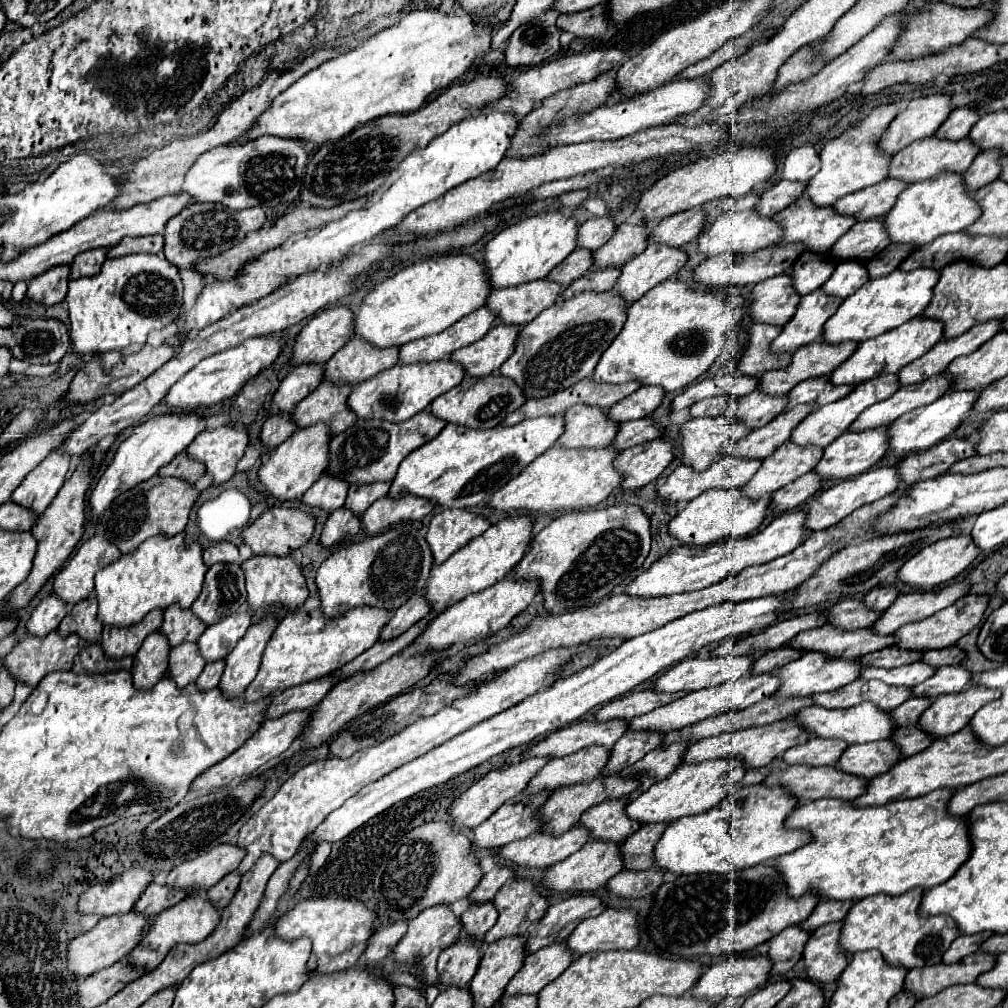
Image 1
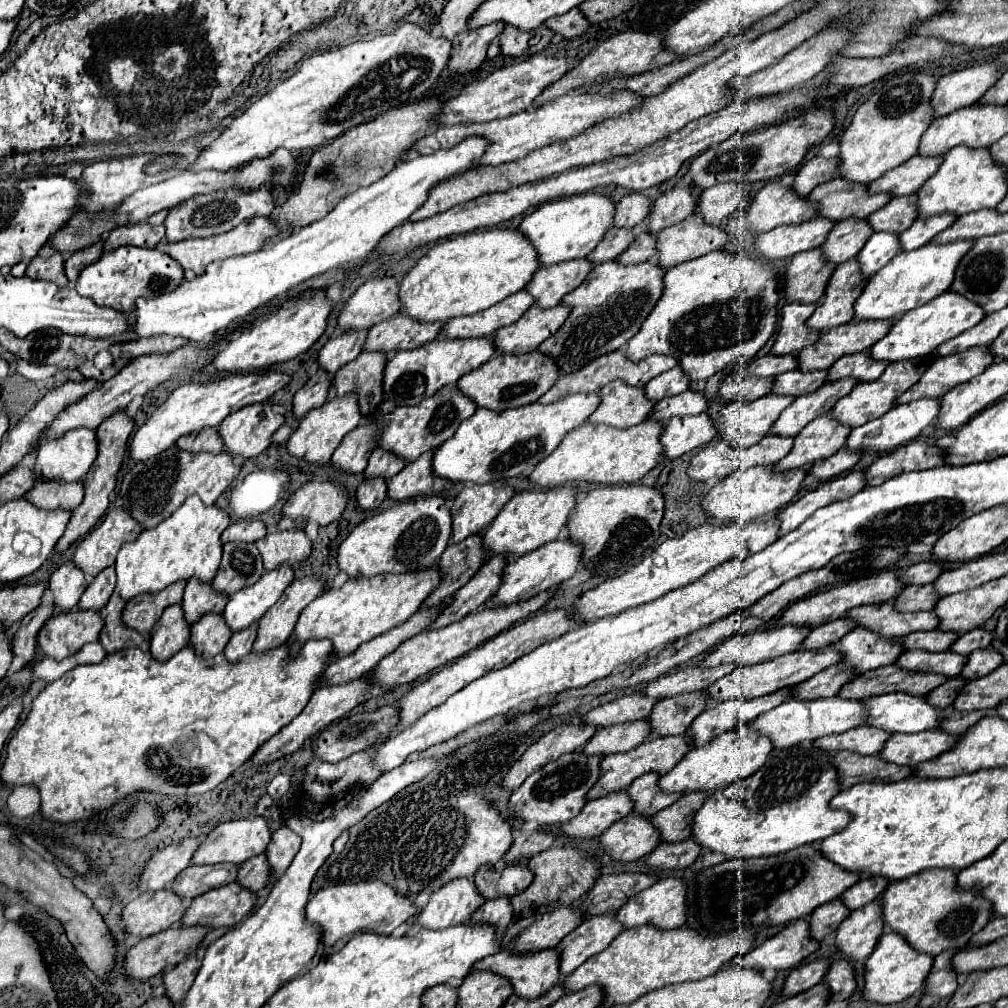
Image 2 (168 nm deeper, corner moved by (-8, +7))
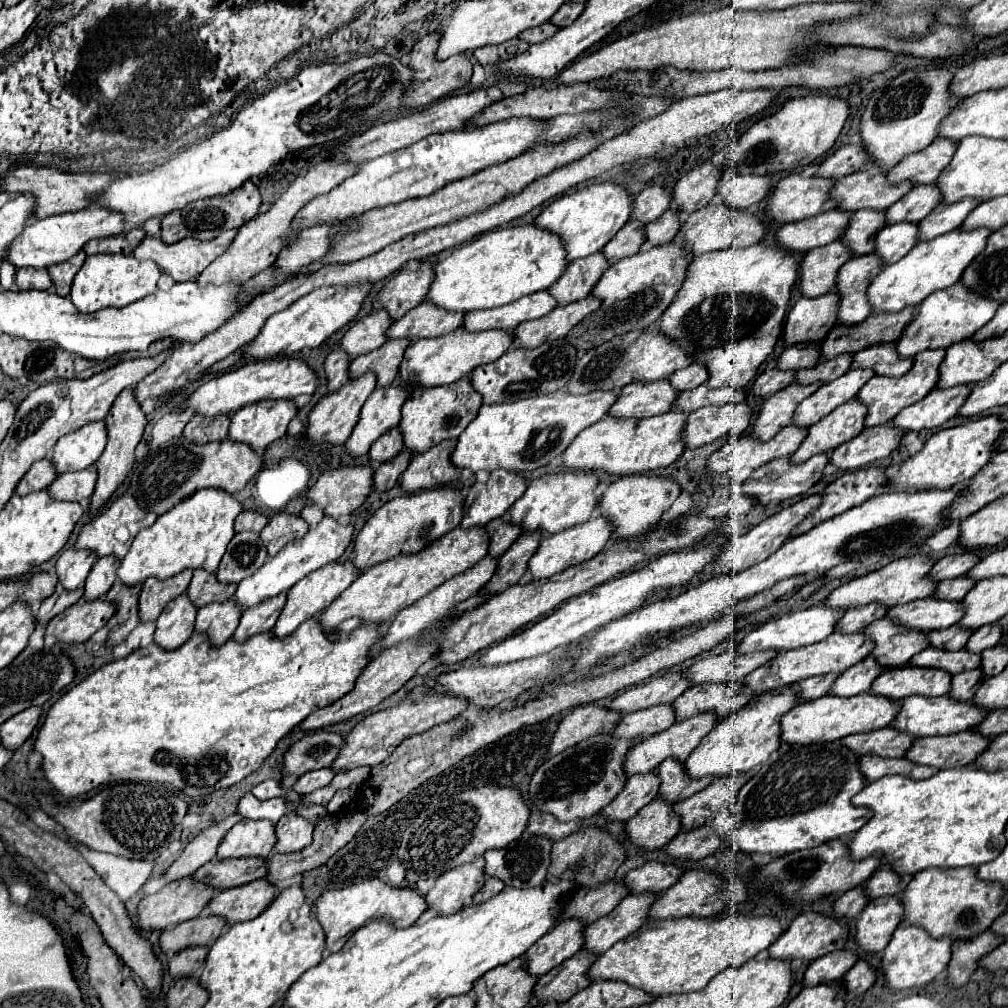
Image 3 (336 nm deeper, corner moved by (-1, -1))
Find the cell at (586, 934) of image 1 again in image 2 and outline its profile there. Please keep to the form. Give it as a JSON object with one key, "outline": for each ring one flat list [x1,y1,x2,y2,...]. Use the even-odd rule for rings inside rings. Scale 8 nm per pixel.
{"outline":[[664,878,654,886,638,892,618,910,618,920,626,928,654,924,658,928,678,928,686,922,688,888,682,878]]}

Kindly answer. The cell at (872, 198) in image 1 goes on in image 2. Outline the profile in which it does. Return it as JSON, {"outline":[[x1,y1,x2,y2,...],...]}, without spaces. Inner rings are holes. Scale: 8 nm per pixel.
{"outline":[[912,156,902,166,892,168,886,172,886,176,880,176,874,180,874,184,868,184,870,194,874,192,890,192,894,196,904,196,910,192,918,192,922,184,938,170,938,164,942,162,942,156]]}

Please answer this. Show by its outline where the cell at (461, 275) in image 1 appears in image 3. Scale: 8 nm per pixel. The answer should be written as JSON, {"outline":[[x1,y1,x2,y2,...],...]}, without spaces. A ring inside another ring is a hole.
{"outline":[[511,226,485,232,445,256,435,264,435,278,425,302,449,312,473,312,505,306,521,296,545,290,567,266,559,238,537,226]]}

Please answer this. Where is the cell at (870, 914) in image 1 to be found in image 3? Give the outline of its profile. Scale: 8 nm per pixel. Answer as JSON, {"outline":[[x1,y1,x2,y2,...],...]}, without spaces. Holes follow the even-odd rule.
{"outline":[[931,868,927,872,919,872,913,876,909,886,903,892,903,922,911,926,921,926,931,934,931,938,953,938,967,940,985,932,997,916,1007,910,1007,896,999,892,999,884,987,884,975,876,975,868]]}

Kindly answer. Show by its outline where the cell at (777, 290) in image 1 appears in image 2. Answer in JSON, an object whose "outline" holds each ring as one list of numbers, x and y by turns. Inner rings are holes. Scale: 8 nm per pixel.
{"outline":[[818,248,796,254,786,266,786,298,802,304,818,302,834,270,834,264,826,264,826,260,822,260]]}

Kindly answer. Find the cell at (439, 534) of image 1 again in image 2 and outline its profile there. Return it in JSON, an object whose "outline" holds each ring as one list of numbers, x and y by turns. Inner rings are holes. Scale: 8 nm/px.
{"outline":[[472,484,466,486,458,498,452,504,452,542,462,542,464,538,482,532,488,524,492,524,492,520,498,516,500,508,514,496,514,488,512,486,500,486,496,488,496,484]]}

